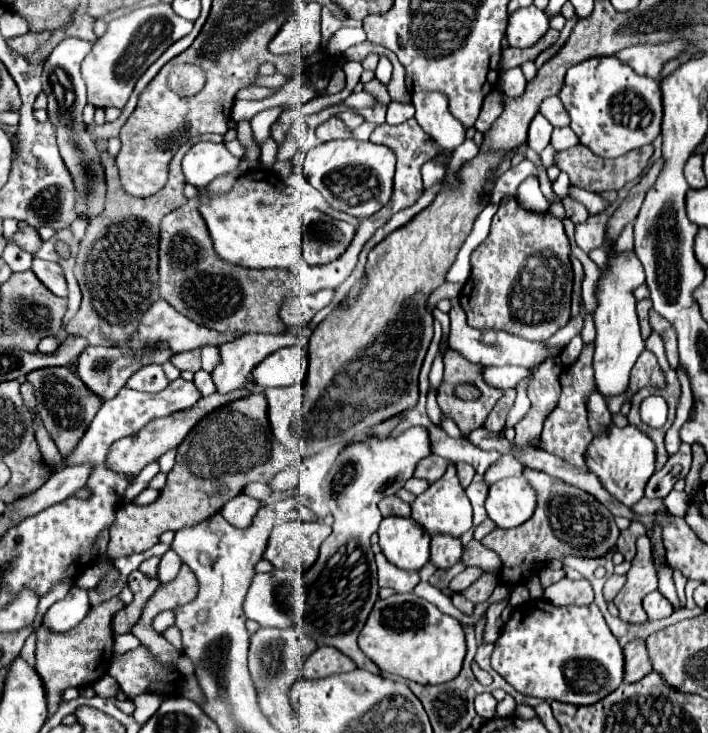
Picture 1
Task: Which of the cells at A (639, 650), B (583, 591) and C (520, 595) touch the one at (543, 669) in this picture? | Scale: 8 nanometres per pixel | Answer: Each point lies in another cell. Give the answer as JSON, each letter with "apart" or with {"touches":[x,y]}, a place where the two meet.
{"A":{"touches":[623,664]},"B":{"touches":[567,604]},"C":{"touches":[523,603]}}

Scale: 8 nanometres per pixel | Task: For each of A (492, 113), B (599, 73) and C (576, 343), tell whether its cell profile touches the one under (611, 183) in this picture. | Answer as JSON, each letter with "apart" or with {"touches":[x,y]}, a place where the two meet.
{"A":"apart","B":{"touches":[611,157]},"C":"apart"}

